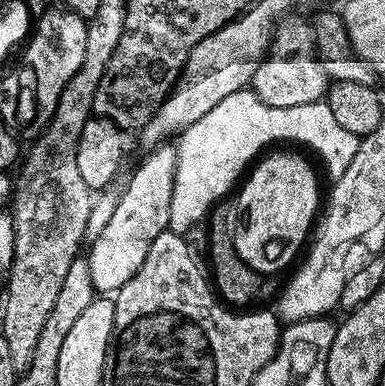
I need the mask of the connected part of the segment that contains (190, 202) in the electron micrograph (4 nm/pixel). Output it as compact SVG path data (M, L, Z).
M252 89L235 92L227 96L227 100L219 100L219 104L215 104L215 108L211 108L203 120L195 120L195 124L191 124L191 128L187 128L176 139L177 168L175 192L171 194L169 229L177 234L188 235L189 229L201 217L202 221L214 205L224 199L221 197L229 189L232 191L238 185L250 163L269 148L264 146L272 142L298 142L306 146L301 147L306 151L314 150L321 157L330 179L336 180L343 176L343 172L347 172L347 164L355 160L361 139L351 136L351 132L346 132L335 121L328 101L299 104L295 108L275 108L271 104L263 104Z

